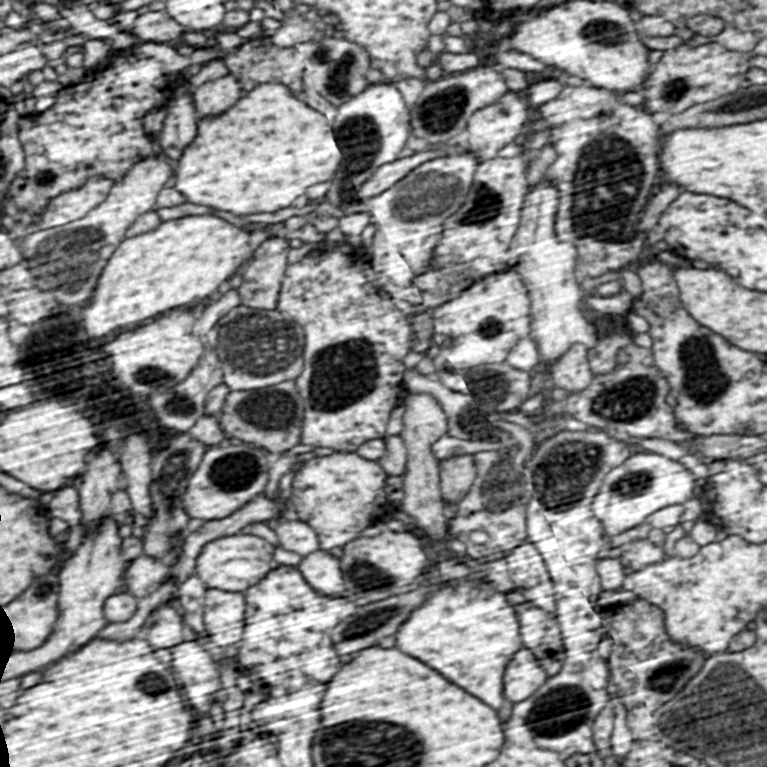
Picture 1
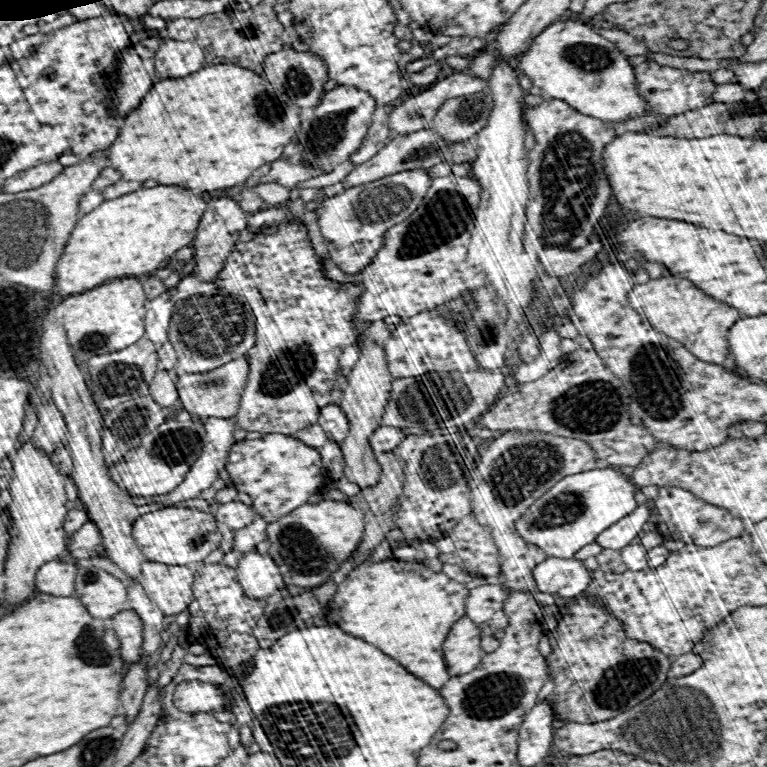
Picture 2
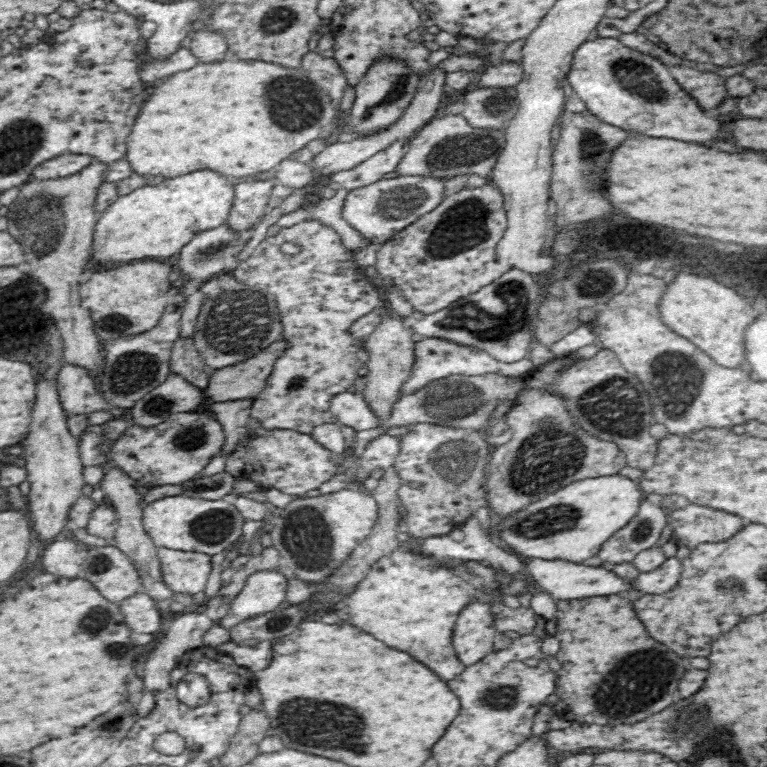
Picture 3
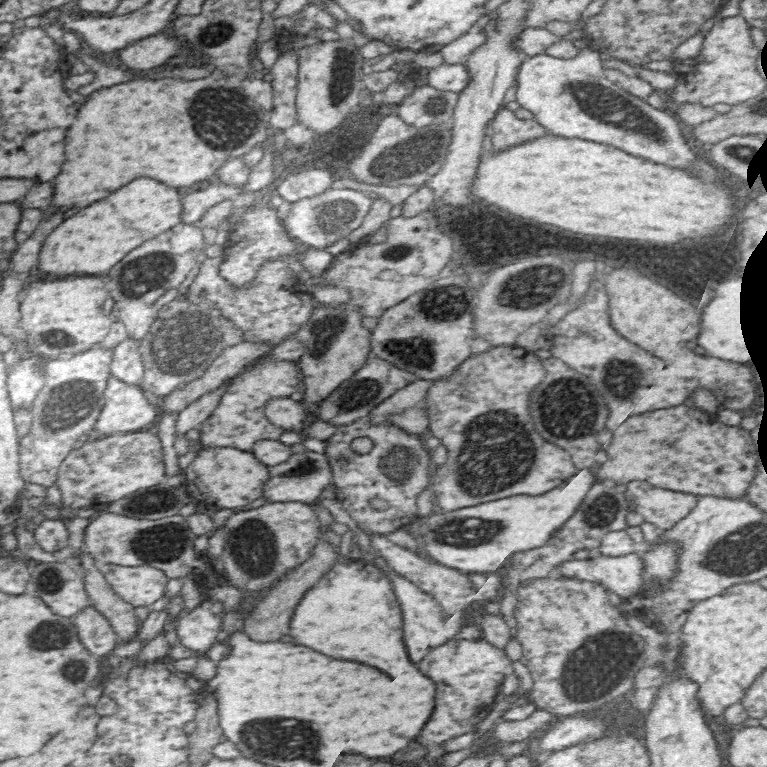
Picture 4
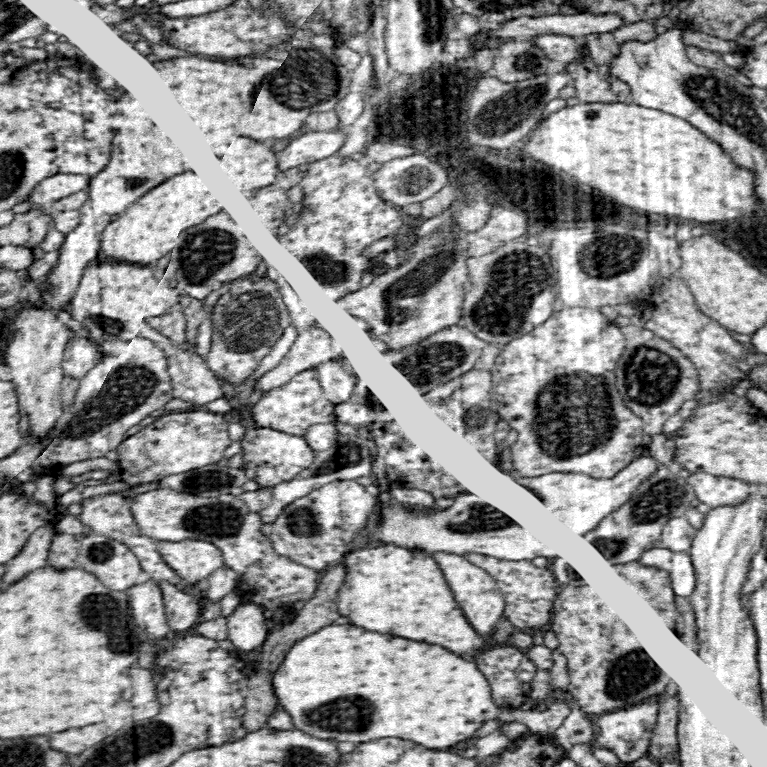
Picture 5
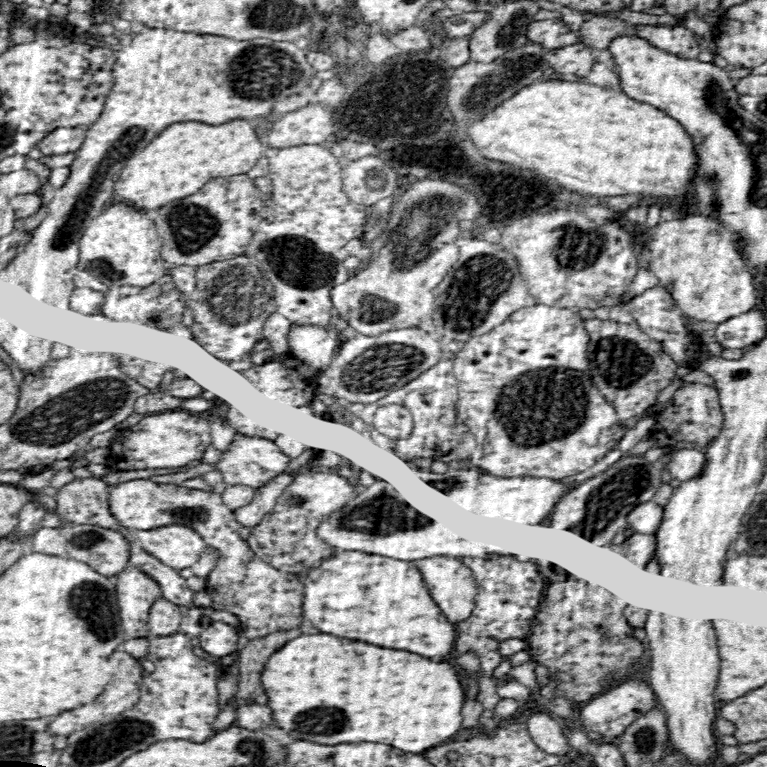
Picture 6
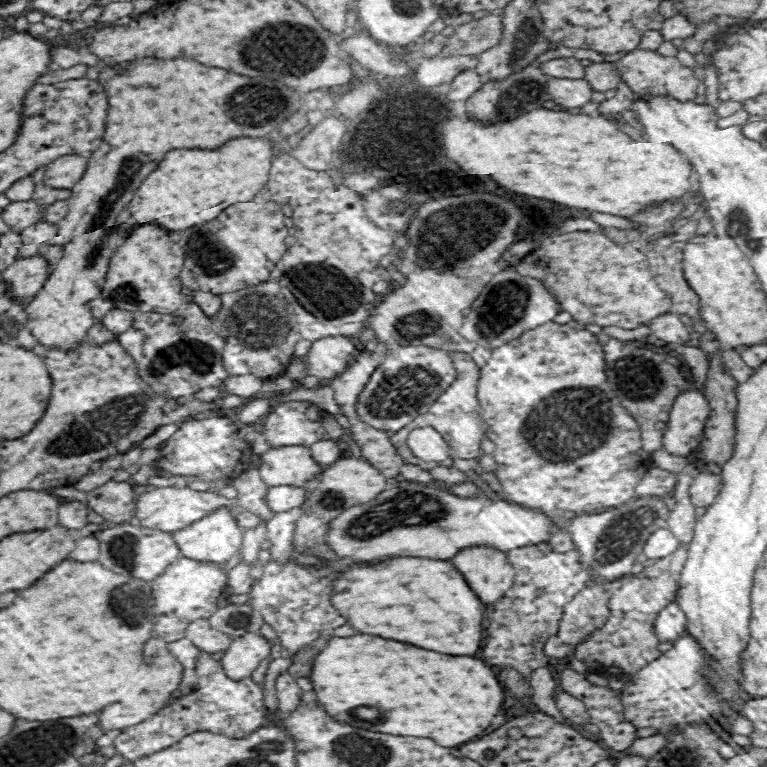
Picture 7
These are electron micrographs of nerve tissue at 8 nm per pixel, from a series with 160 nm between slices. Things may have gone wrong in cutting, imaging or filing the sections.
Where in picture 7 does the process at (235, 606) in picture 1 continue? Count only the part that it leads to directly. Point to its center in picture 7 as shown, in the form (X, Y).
(218, 537)

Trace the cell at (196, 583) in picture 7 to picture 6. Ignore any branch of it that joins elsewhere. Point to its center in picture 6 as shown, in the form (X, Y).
(136, 594)

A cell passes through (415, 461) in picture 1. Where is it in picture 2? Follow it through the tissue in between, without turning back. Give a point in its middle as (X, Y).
(369, 383)

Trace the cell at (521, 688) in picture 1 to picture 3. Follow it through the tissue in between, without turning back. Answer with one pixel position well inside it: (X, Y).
(475, 631)

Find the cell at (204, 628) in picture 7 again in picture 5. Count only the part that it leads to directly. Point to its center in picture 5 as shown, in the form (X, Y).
(183, 612)

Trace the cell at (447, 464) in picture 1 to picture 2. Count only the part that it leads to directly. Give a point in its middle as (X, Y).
(376, 502)

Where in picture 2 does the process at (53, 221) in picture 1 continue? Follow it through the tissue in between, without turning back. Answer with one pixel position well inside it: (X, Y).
(26, 181)

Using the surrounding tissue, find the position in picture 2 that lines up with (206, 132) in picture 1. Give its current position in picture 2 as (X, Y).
(157, 107)

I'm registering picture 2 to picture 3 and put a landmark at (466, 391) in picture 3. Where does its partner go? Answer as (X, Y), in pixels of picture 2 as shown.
(449, 390)

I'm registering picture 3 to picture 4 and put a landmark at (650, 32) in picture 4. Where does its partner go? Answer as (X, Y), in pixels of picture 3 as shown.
(718, 28)

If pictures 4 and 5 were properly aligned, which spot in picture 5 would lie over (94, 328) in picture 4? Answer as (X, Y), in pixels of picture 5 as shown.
(157, 301)

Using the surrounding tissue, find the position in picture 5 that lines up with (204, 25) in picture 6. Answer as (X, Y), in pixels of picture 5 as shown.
(221, 52)

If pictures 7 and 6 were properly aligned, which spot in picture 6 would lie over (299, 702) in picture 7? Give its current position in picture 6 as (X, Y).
(263, 706)

